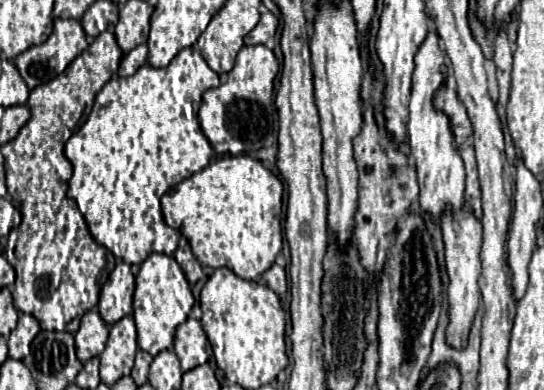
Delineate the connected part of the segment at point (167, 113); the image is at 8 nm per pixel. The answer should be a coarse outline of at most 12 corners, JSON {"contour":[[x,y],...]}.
{"contour":[[198,46],[112,76],[68,196],[124,262],[170,256],[166,190],[208,166]]}

